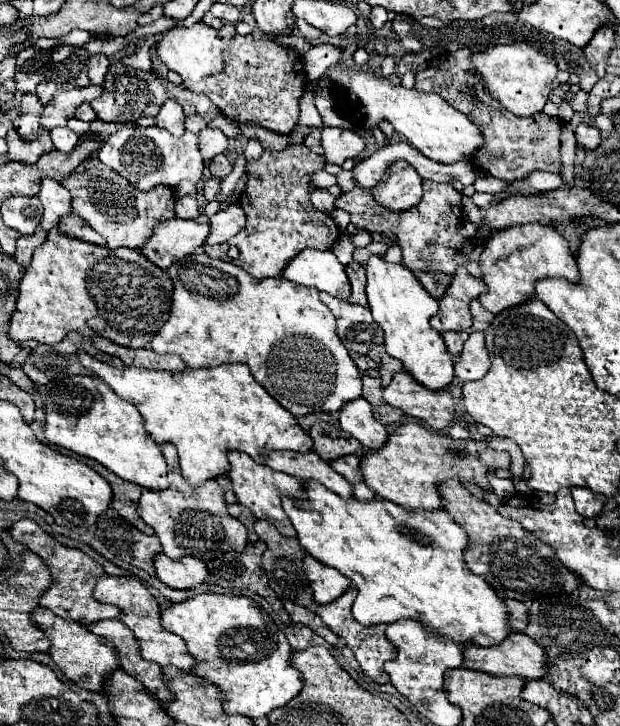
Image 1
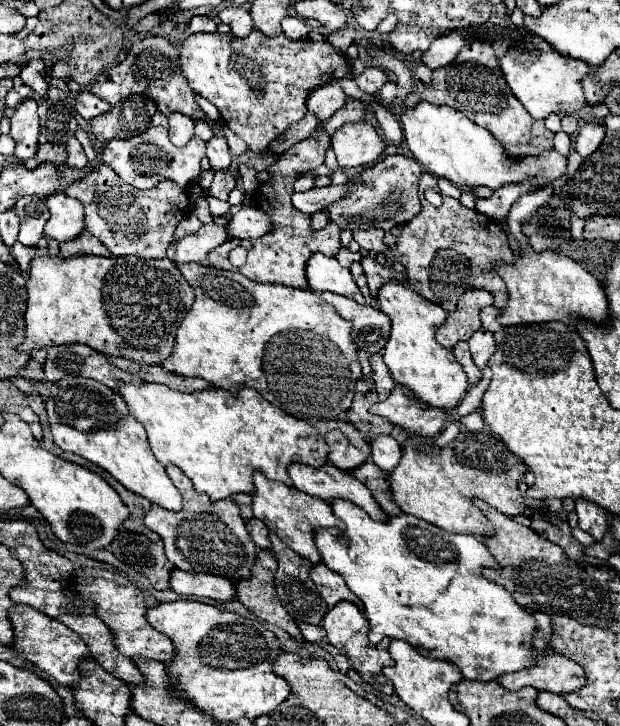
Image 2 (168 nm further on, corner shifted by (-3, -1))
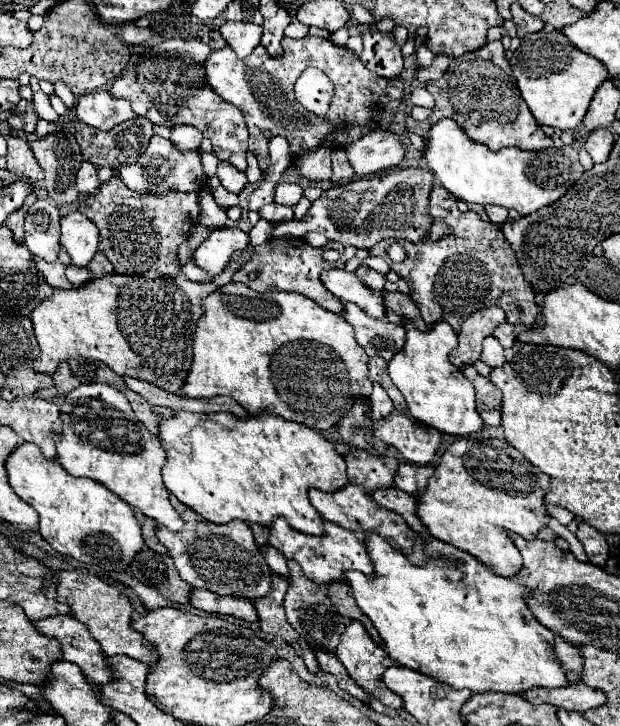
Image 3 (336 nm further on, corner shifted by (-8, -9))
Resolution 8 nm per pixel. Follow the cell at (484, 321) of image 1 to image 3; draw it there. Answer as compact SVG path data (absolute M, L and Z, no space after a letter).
M504 322L504 324L496 326L494 336L500 340L500 344L502 344L504 348L512 348L512 344L516 342L514 336L516 336L520 330L526 330L526 326L516 326L516 324L508 324L508 322Z

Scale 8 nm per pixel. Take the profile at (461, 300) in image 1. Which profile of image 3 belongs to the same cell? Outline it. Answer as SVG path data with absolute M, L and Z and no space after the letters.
M500 306L482 308L470 314L464 320L462 330L458 334L458 346L450 352L450 362L458 368L466 364L474 364L480 358L482 340L490 336L492 330L502 322L506 322L506 316Z

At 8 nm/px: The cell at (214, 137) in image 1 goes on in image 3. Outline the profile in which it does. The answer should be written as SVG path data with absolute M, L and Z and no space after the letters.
M220 162L216 176L220 178L222 186L228 188L230 192L234 192L234 194L238 194L238 192L244 188L244 184L248 182L248 180L246 180L246 174L238 172L230 162Z

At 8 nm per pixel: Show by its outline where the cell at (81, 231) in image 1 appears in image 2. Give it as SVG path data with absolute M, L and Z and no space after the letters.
M83 232L77 240L61 244L61 258L71 258L71 256L111 256L111 252L89 232Z

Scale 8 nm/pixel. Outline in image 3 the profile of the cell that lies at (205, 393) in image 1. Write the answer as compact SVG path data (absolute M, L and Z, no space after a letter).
M182 410L174 412L170 418L160 416L158 430L158 438L168 454L166 466L162 468L166 488L208 522L228 524L232 520L244 520L270 526L276 516L284 516L294 530L306 534L324 534L322 518L308 502L308 488L334 492L338 486L348 484L344 458L336 452L332 442L308 426L288 422L270 412L238 418L230 412L194 414Z

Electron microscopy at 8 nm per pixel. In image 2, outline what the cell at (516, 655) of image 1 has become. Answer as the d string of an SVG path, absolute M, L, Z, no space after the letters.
M549 652L537 656L537 664L515 674L503 674L497 680L507 690L521 690L525 686L533 686L539 692L553 692L553 694L569 694L577 692L577 688L585 686L585 670L575 664L573 660Z

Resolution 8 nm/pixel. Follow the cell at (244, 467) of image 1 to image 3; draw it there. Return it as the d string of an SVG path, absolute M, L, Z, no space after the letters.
M276 518L270 526L270 538L268 542L278 548L286 558L296 560L304 574L314 580L316 584L330 584L330 582L344 582L342 572L344 570L360 570L364 574L372 574L372 562L368 558L368 552L362 544L362 538L338 524L332 524L330 520L324 520L324 528L326 534L322 536L312 536L312 534L302 534L298 530L294 530L286 518Z

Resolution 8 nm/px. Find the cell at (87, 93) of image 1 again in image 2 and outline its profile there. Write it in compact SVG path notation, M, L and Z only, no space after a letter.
M149 36L147 42L145 38L141 42L137 42L127 58L113 66L113 68L107 68L103 74L99 74L95 78L95 82L91 84L93 88L93 94L99 96L101 100L109 102L109 104L117 104L121 98L127 98L131 94L141 94L145 98L149 98L151 102L155 102L157 110L163 114L163 116L169 116L173 112L181 112L193 120L205 120L213 134L215 136L225 136L223 134L223 122L217 120L217 122L211 122L207 118L207 114L199 108L199 104L195 102L195 94L193 94L193 88L189 88L189 82L185 80L185 76L181 76L181 64L177 64L177 46L173 42L169 42L167 38L163 36Z

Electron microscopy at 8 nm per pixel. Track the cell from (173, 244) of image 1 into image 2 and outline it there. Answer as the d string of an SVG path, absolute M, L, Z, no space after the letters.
M203 224L199 228L199 232L189 234L189 236L183 236L177 242L177 248L175 248L177 262L205 262L207 254L215 246L227 242L229 238L231 236L229 236L229 230L225 226Z

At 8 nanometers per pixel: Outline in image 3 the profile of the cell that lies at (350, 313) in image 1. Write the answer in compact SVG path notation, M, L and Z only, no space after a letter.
M344 304L342 316L348 324L354 326L356 342L370 358L382 356L388 362L394 358L396 352L402 350L402 344L406 340L406 330L402 324L370 318L356 304Z

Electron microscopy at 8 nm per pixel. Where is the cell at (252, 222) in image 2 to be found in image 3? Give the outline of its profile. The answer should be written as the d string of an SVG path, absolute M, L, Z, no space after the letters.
M404 168L404 170L392 170L392 172L380 172L370 178L360 178L344 186L334 186L324 192L322 198L314 200L308 214L302 220L288 220L288 222L276 222L270 228L270 238L302 238L308 232L322 232L330 240L336 240L344 246L354 248L372 248L382 238L398 238L398 240L410 240L418 242L422 240L430 226L430 214L428 214L428 194L434 186L434 174L426 168Z

